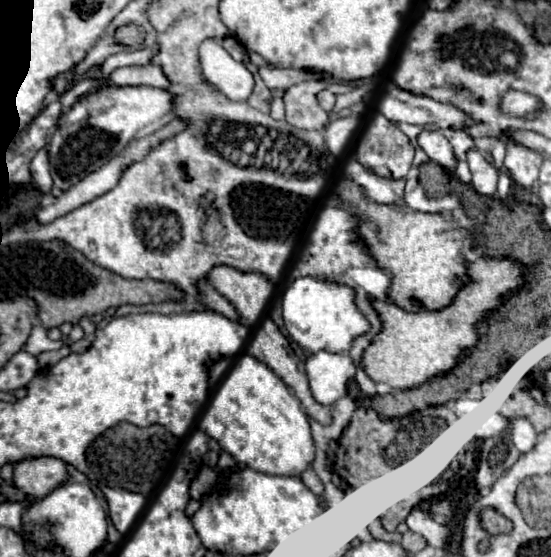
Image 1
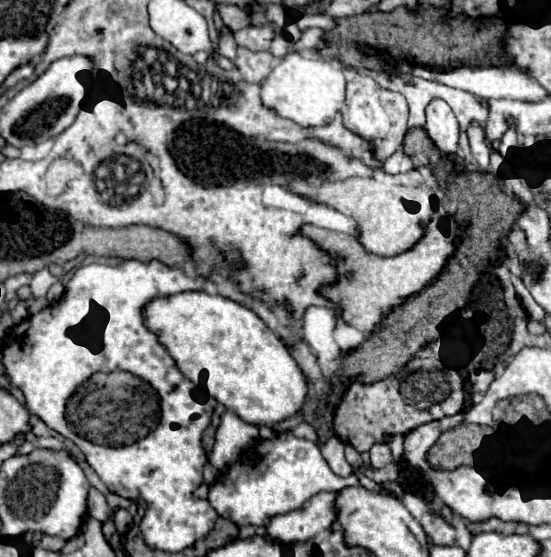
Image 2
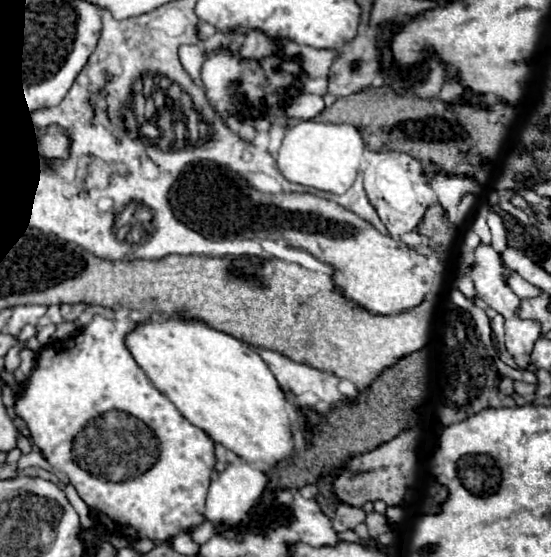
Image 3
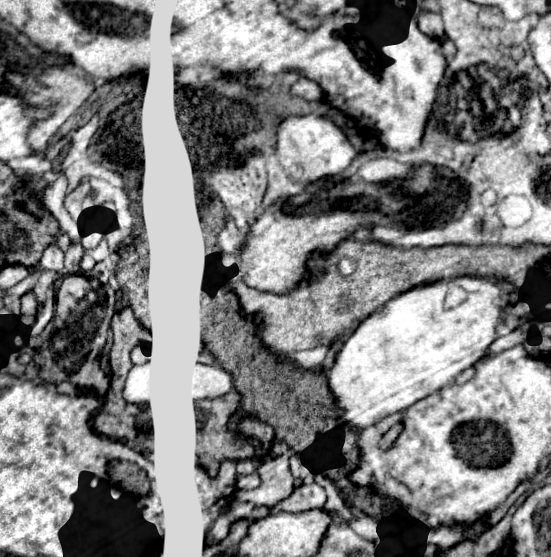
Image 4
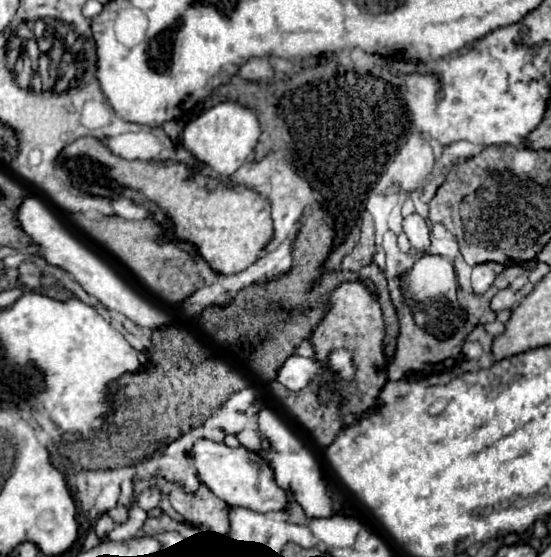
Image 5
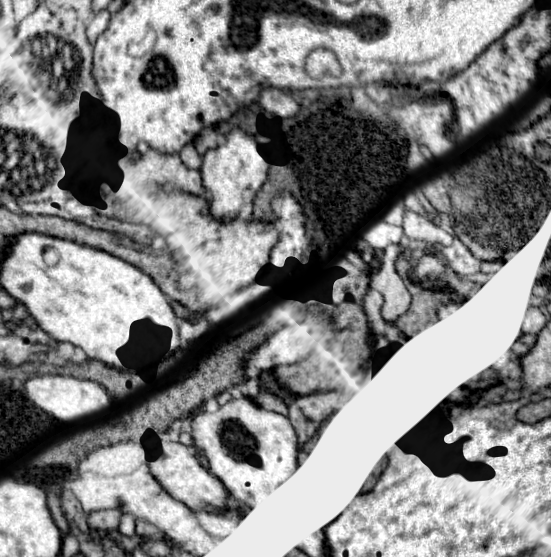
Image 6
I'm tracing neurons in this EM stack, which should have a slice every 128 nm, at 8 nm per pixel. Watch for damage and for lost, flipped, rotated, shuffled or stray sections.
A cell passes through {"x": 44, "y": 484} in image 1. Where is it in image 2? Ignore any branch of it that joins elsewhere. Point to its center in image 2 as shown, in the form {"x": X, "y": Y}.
{"x": 9, "y": 420}

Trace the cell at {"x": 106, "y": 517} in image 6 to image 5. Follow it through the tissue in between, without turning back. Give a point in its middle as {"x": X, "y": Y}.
{"x": 152, "y": 498}

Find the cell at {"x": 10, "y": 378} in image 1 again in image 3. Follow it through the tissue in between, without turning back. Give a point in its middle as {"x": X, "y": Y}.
{"x": 0, "y": 345}

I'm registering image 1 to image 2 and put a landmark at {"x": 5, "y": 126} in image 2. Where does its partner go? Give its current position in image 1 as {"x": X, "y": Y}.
{"x": 39, "y": 162}

